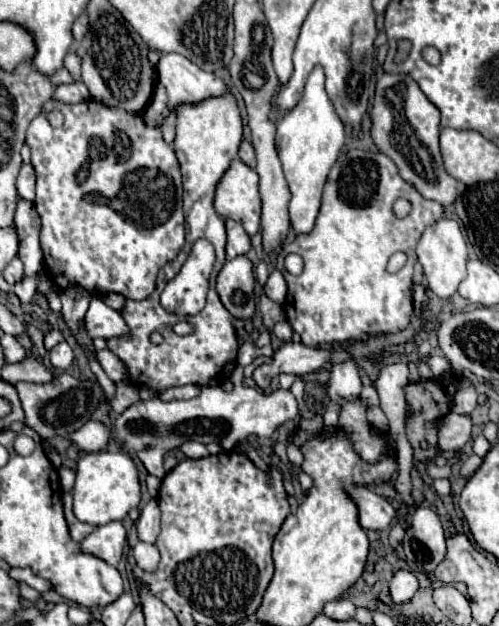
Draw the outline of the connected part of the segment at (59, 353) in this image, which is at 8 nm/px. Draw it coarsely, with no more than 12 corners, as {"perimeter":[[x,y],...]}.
{"perimeter":[[66,342],[50,350],[54,368],[70,368],[74,352]]}

